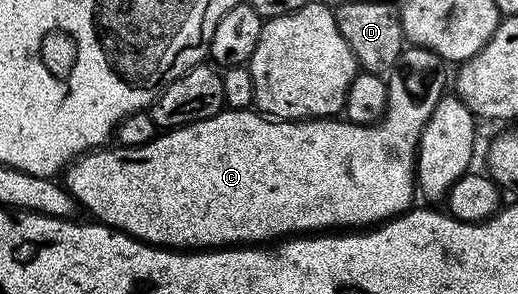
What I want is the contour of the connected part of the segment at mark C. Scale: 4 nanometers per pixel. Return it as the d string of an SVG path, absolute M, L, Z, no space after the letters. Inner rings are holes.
M409 46L402 51L401 59L396 68L388 73L387 83L389 85L389 101L387 102L387 110L384 116L377 121L376 124L350 124L344 118L330 118L328 120L274 120L256 110L223 110L215 118L207 118L203 122L195 122L191 126L183 126L182 128L170 128L162 131L151 142L147 142L143 146L135 146L134 148L122 148L120 146L102 146L92 152L85 153L84 156L77 157L68 168L63 172L63 183L65 189L77 199L78 205L82 209L86 208L90 212L94 221L106 224L109 228L118 228L119 231L125 232L128 236L134 236L136 240L141 240L145 244L156 244L158 248L171 248L174 250L212 250L215 248L227 248L230 246L261 246L266 242L277 242L282 238L292 238L298 234L321 234L326 230L364 230L372 228L376 225L383 224L387 220L393 219L394 216L401 215L402 212L408 212L414 207L415 201L415 169L417 167L417 143L421 141L421 131L423 126L427 126L427 118L431 118L431 114L435 110L437 103L441 101L442 96L446 95L445 88L445 68L446 61L435 55L431 50L426 48L418 48Z

